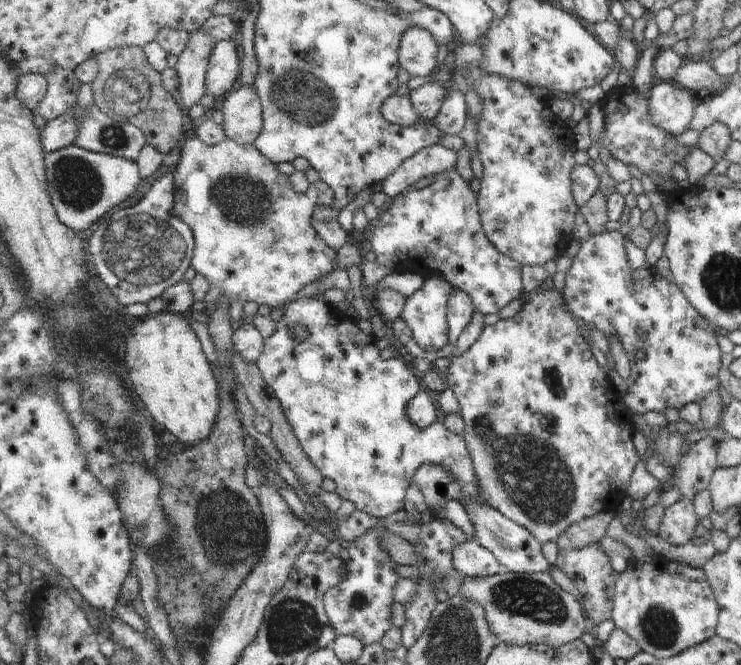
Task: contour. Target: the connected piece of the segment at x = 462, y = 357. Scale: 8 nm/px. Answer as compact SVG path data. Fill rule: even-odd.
M535 289L531 293L525 293L522 297L519 298L522 305L520 306L519 311L517 311L511 318L506 320L499 320L493 326L484 326L482 328L481 334L477 337L477 340L463 352L460 352L455 356L455 358L449 360L449 365L446 368L446 374L443 374L445 379L445 384L447 390L456 393L457 400L460 401L460 417L464 422L464 432L461 434L465 440L465 444L468 449L469 456L472 460L472 468L475 474L479 486L483 489L484 496L487 497L486 504L491 508L498 510L506 519L512 520L514 523L517 523L519 526L525 528L527 532L531 533L531 536L535 538L538 543L546 543L549 541L554 541L569 525L579 522L583 519L588 519L590 516L599 514L599 513L616 513L618 506L620 505L621 500L626 496L626 486L630 481L630 474L634 469L634 466L641 460L641 457L637 456L635 452L633 443L632 443L632 431L633 423L631 421L631 416L633 415L630 410L623 404L622 395L616 390L613 386L607 374L603 373L601 367L597 365L597 362L592 357L590 353L590 344L585 341L585 337L579 335L582 325L572 317L567 311L561 309L561 305L564 304L561 293L559 294L555 289Z

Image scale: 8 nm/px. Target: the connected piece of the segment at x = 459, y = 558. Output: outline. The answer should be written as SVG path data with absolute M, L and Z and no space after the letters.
M473 538L463 541L452 552L452 563L465 577L491 576L504 572L495 557Z

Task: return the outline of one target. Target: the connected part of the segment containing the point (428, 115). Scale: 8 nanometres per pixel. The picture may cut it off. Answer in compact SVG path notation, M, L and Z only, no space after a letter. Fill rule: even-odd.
M435 80L425 83L423 86L413 89L408 96L417 114L423 120L432 121L440 112L445 100L445 89Z

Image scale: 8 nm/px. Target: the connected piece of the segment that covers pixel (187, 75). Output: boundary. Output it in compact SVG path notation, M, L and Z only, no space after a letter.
M205 29L190 33L191 40L179 57L176 69L180 76L180 94L177 98L183 110L199 104L207 92L208 66L217 41Z

